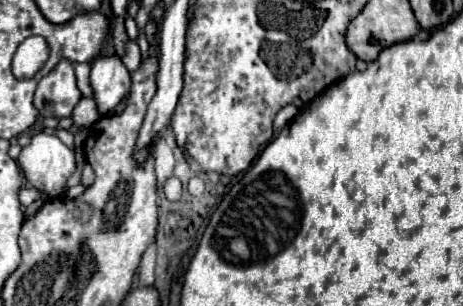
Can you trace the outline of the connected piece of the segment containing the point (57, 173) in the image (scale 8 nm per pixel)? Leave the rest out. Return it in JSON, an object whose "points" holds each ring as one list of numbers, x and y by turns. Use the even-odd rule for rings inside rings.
{"points":[[45,132,31,138,31,144,21,150,17,162,29,184,49,196,61,196,67,180,75,172,73,150,65,146,59,136]]}

